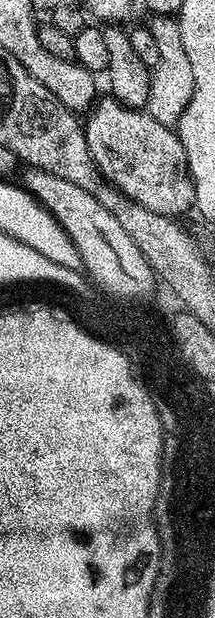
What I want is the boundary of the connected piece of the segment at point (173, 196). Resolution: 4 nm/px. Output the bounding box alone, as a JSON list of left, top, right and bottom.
[85,95,195,219]

